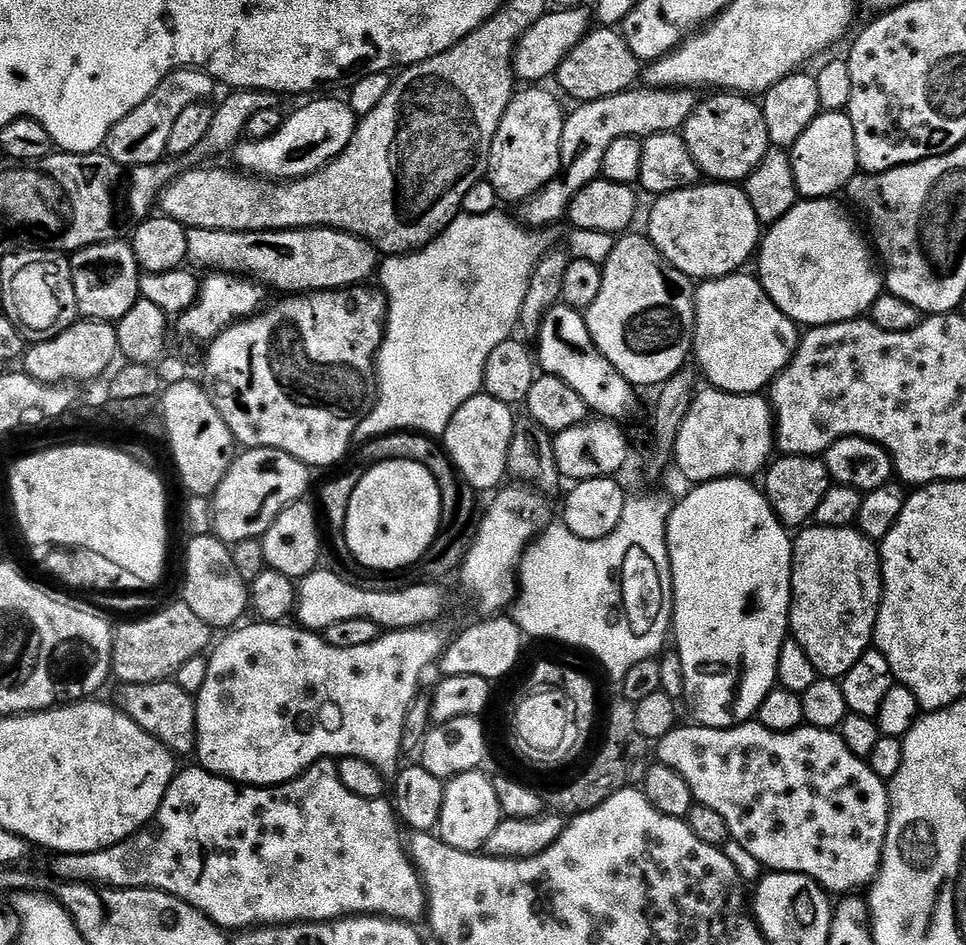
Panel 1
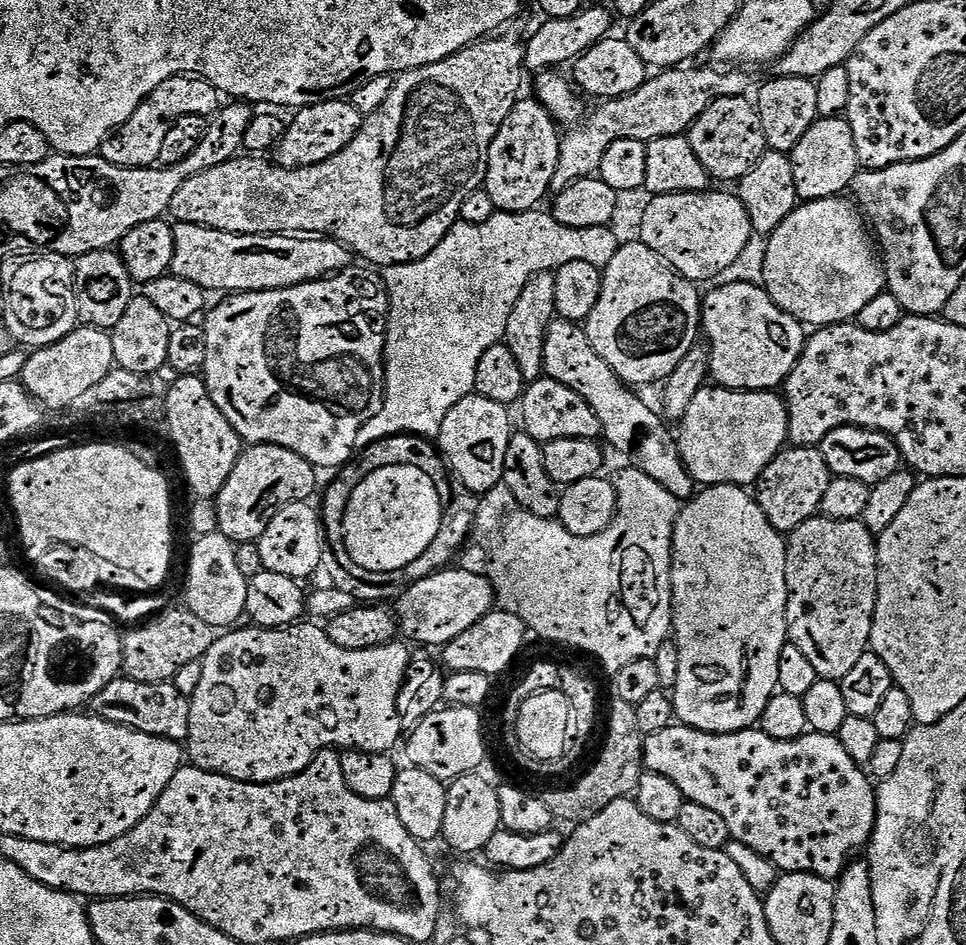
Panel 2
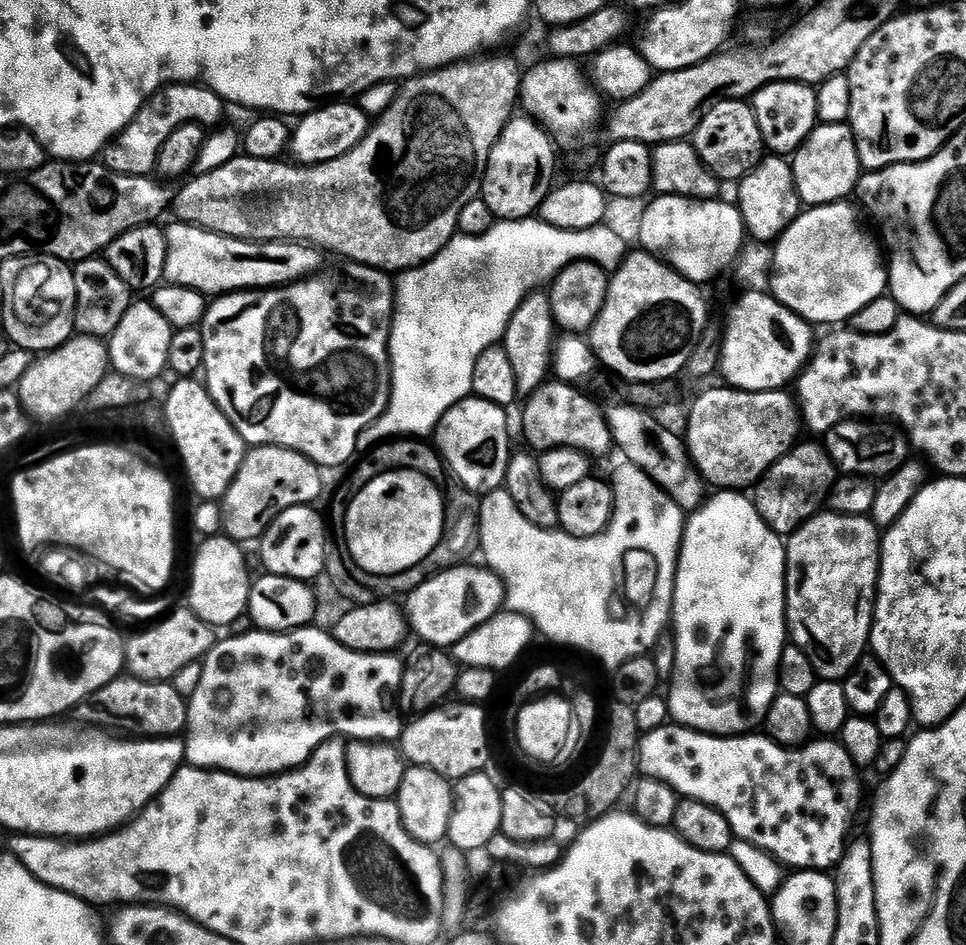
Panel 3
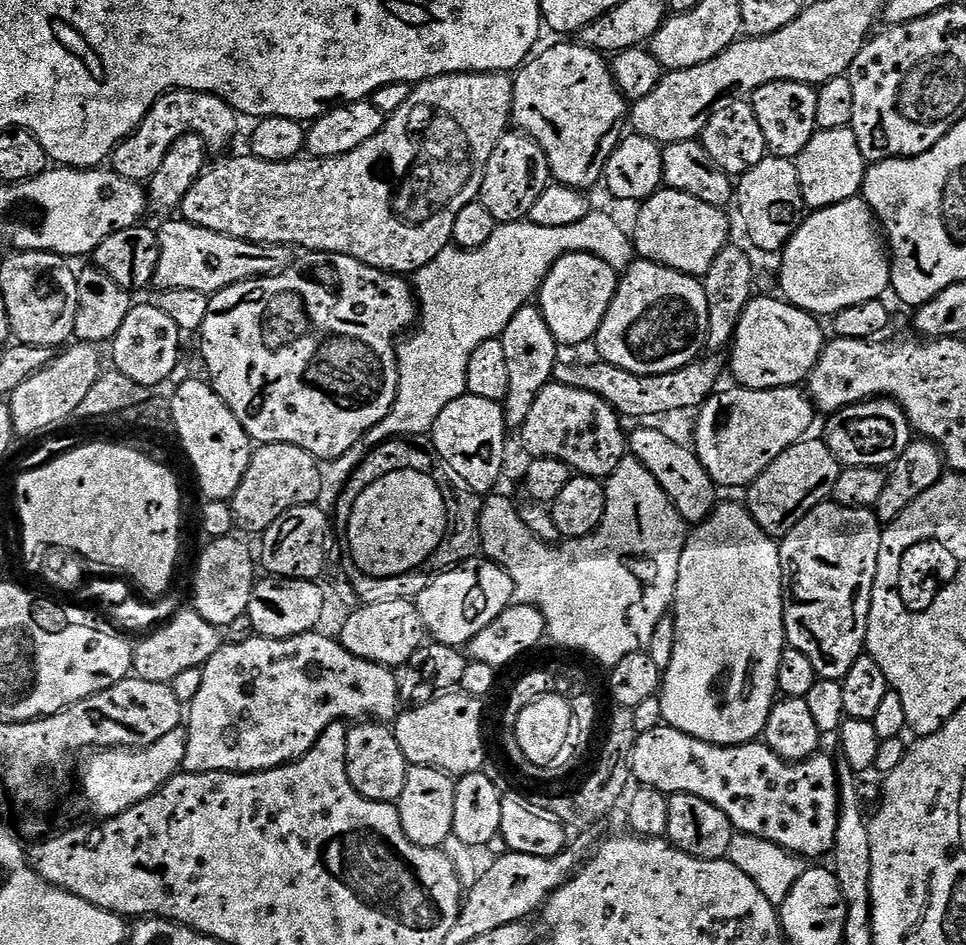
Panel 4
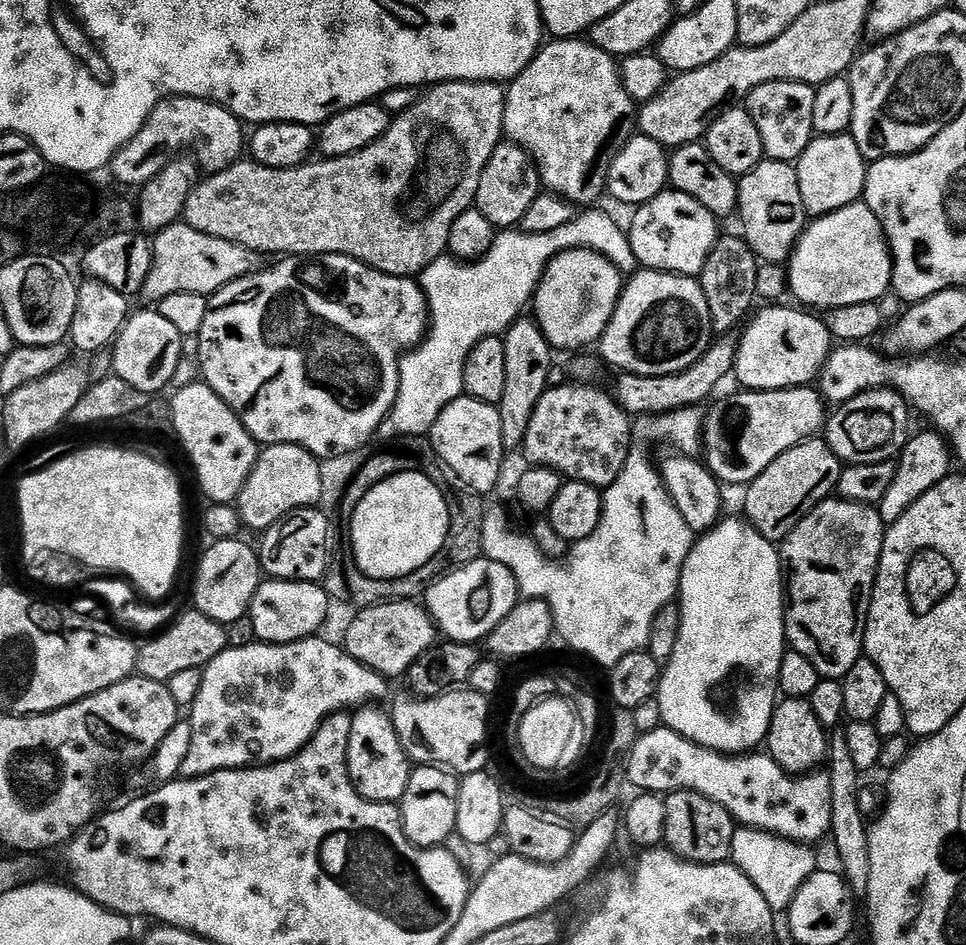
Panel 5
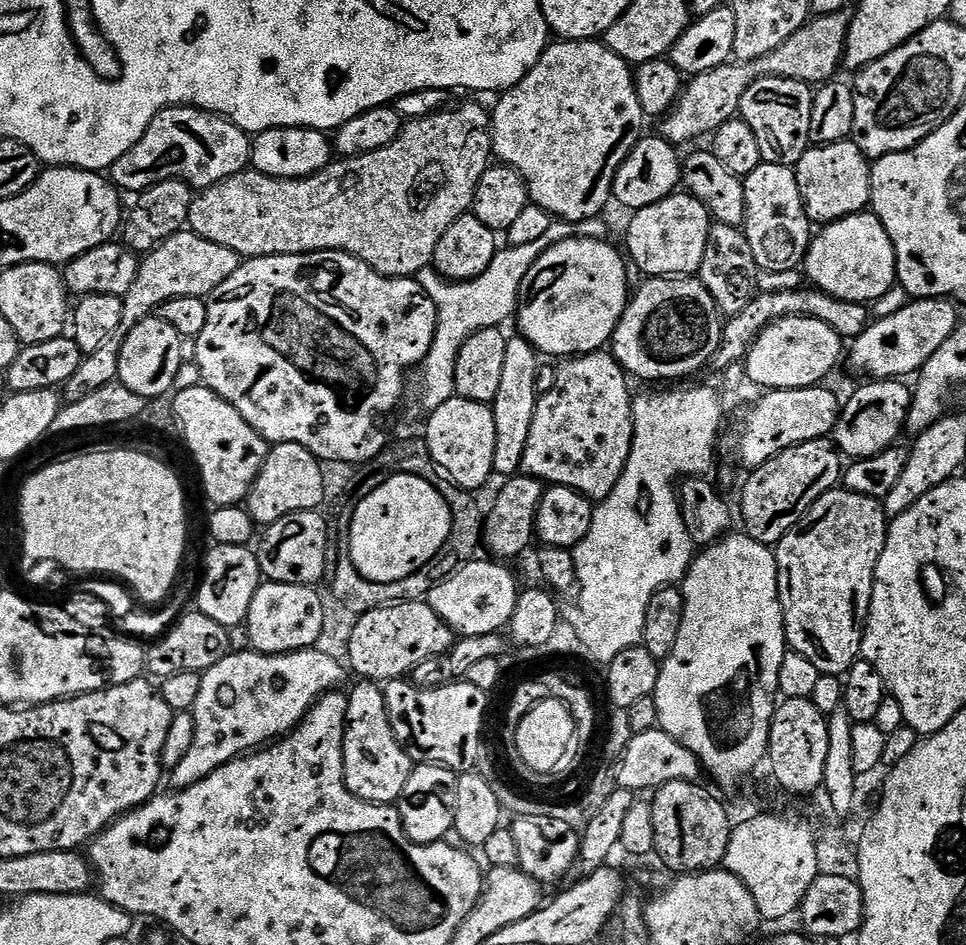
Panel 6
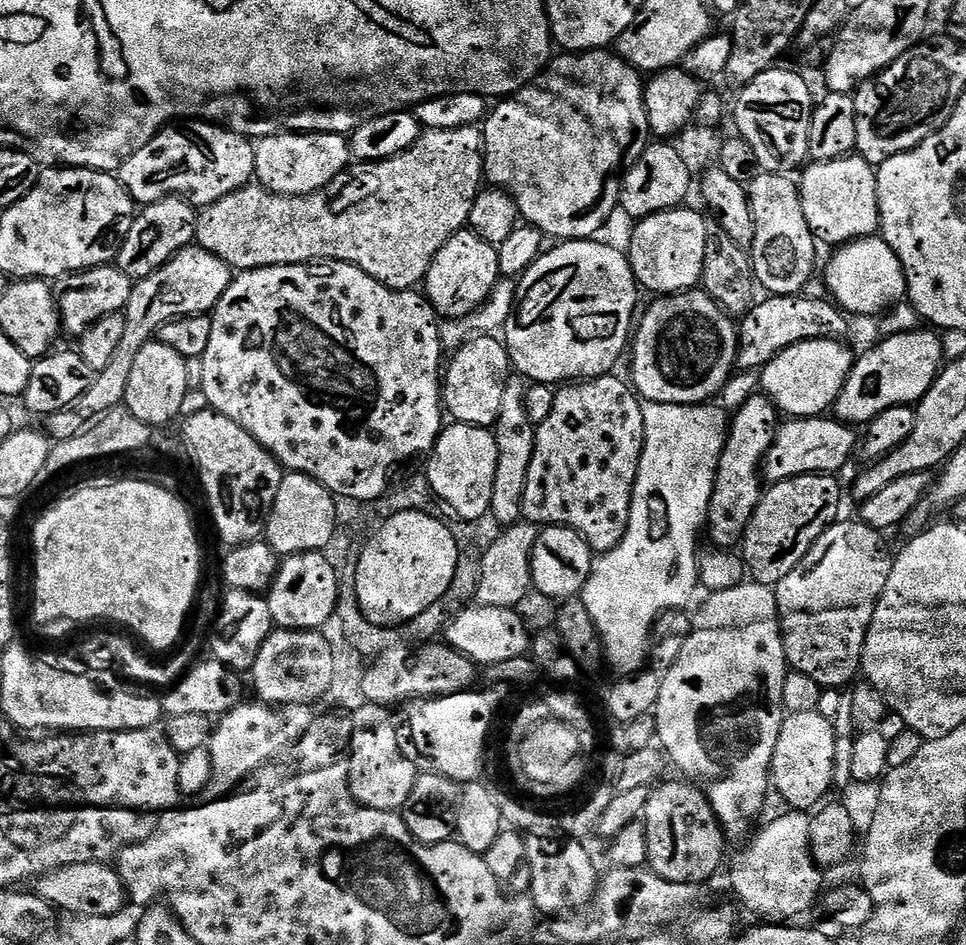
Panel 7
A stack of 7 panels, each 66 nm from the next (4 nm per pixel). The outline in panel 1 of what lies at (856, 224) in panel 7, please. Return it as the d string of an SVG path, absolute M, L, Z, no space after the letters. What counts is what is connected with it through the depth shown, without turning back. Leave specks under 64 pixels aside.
M847 111L826 112L806 126L806 134L794 142L790 150L796 191L809 200L823 200L843 193L858 172L858 154L854 138L854 122L850 122Z

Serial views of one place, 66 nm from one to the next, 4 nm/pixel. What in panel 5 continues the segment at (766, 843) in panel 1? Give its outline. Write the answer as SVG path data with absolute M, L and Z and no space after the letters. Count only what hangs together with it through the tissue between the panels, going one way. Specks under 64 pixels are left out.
M661 726L654 729L653 732L641 735L637 739L636 745L633 746L631 752L626 757L626 780L633 784L634 787L640 788L641 793L644 794L669 794L676 791L696 791L700 795L705 795L706 798L720 803L732 815L733 820L739 822L741 825L762 829L765 832L776 833L776 835L784 839L794 840L804 845L815 845L815 840L820 840L829 835L832 830L832 815L830 814L830 778L827 771L816 770L811 774L792 774L784 772L782 766L778 766L778 762L774 762L774 758L767 754L725 754L723 752L716 752L712 748L701 748L699 744L695 744L692 740L688 740L682 734L678 734L672 728Z

